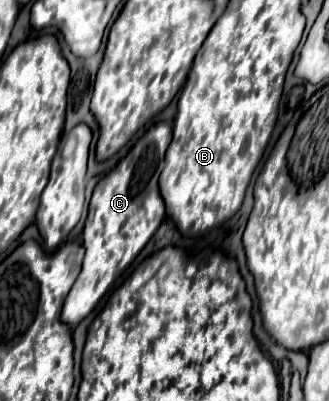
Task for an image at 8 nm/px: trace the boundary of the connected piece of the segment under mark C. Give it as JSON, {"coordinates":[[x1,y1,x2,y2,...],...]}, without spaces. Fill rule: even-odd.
{"coordinates":[[156,122,144,136,130,148,130,152,104,176,94,192,88,206,88,218,84,224,84,264,78,280,66,296,62,308,62,320,74,328,86,318,98,300,106,294,112,282,126,270,126,266,138,256,138,252,152,238,160,222,164,220,164,200,160,198,158,176,164,168,164,152,172,140,172,128,166,122]]}

